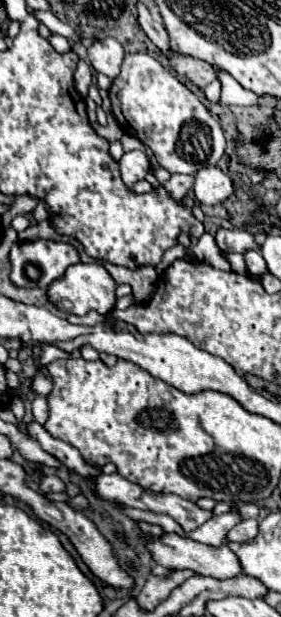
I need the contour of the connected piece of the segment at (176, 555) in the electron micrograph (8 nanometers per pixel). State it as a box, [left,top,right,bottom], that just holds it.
[147,533,243,579]

